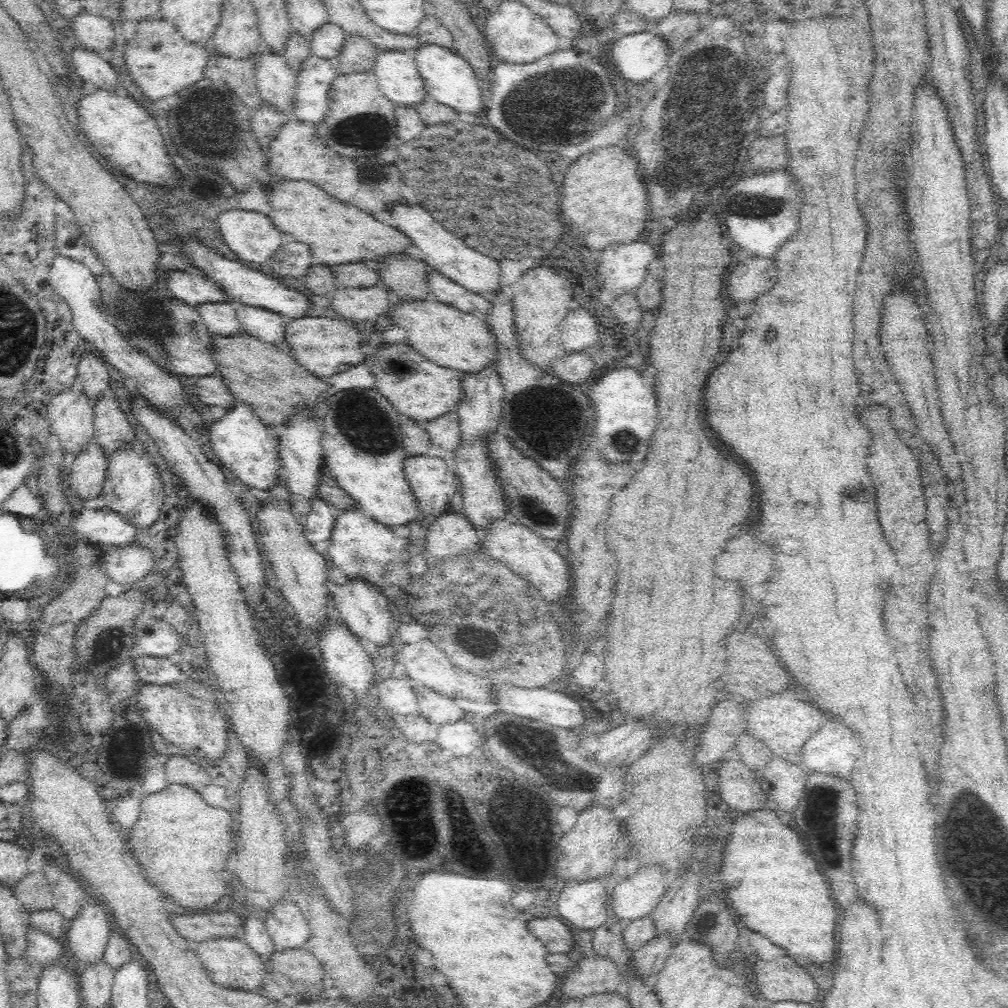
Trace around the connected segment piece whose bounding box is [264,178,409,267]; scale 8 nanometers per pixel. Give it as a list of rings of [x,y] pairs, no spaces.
[[[282,178],[274,186],[268,186],[264,194],[270,204],[270,211],[266,216],[275,225],[275,229],[282,235],[292,236],[294,241],[307,244],[314,265],[333,267],[351,262],[371,264],[379,256],[401,253],[408,246],[408,237],[403,232],[374,219],[366,211],[344,204],[334,196],[328,196],[312,182]]]

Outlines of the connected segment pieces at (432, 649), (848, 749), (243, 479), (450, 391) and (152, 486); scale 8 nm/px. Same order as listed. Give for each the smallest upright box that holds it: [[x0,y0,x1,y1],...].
[[398,640,488,698],[800,722,858,778],[205,400,279,491],[362,342,463,424],[101,446,170,534]]

